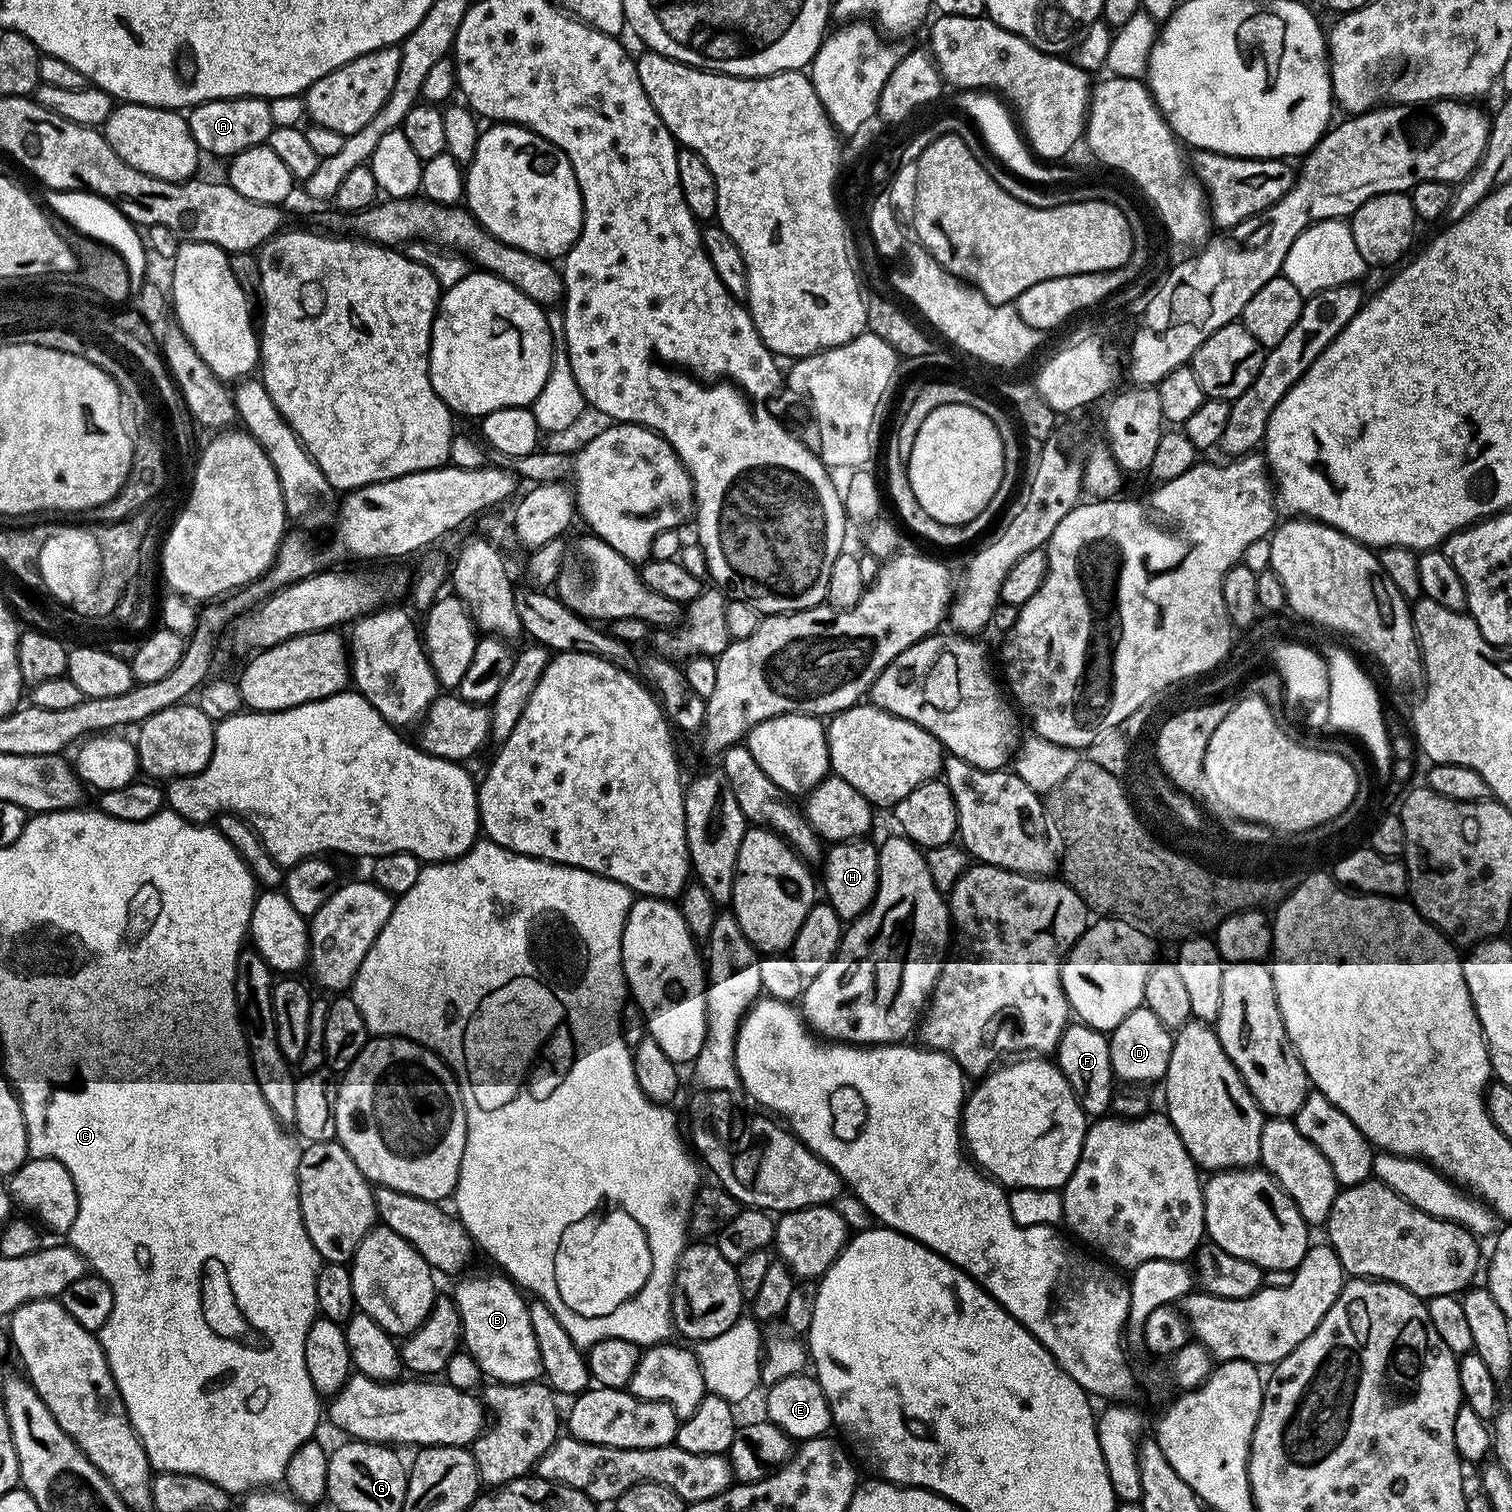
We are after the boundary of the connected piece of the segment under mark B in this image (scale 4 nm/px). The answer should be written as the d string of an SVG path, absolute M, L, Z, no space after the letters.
M495 1275L476 1276L473 1280L460 1280L456 1284L454 1299L464 1327L463 1347L475 1358L481 1373L489 1381L525 1384L531 1380L540 1380L544 1368L530 1322L529 1301L507 1276Z

